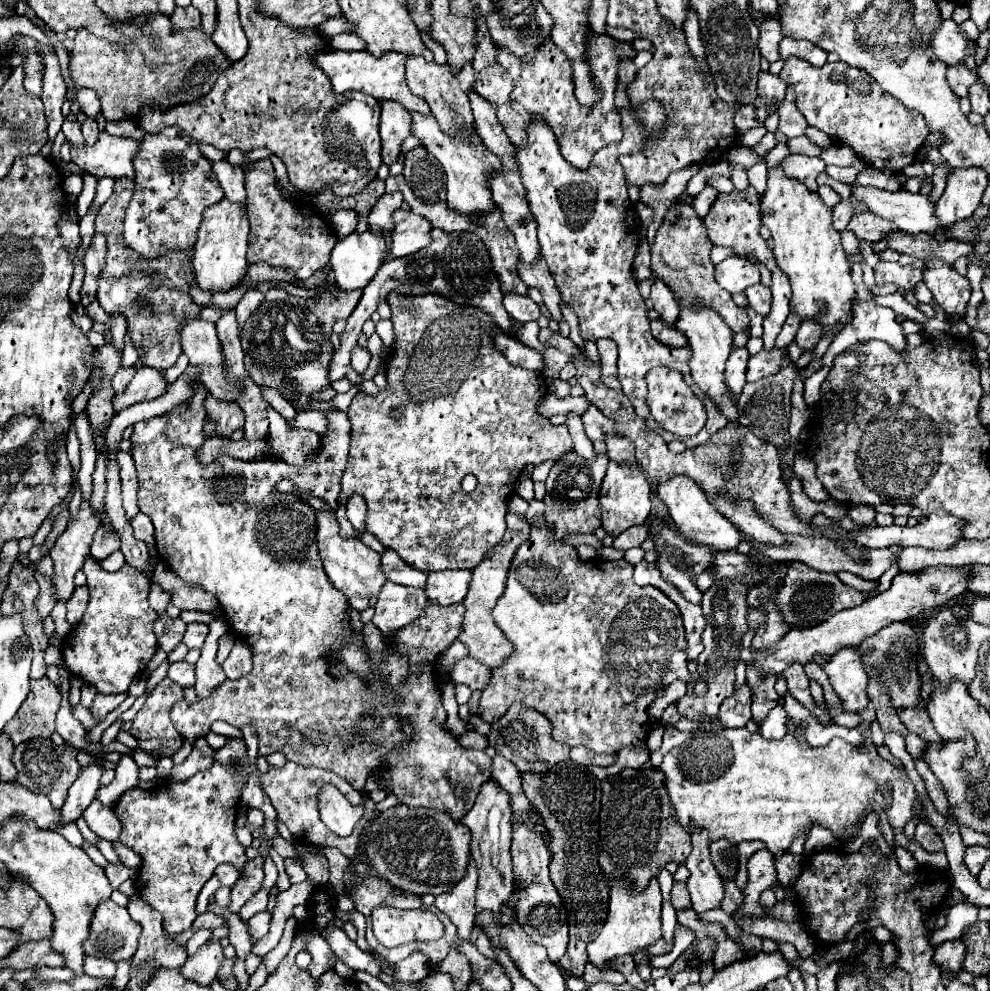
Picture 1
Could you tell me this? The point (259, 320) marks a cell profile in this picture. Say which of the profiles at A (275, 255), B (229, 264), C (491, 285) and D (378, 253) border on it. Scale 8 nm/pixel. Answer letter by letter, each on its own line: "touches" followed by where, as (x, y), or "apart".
A: apart
B: apart
C: touches (329, 367)
D: touches (350, 290)

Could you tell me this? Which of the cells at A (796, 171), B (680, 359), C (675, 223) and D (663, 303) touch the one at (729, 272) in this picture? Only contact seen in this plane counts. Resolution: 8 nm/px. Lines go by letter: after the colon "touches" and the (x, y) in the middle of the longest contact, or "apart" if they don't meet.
A: apart
B: apart
C: touches (719, 283)
D: apart

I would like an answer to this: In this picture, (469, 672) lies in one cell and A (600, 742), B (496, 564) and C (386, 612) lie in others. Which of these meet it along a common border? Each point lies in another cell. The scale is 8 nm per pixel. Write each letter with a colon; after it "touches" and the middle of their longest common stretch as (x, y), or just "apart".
A: touches (487, 680)
B: touches (480, 661)
C: apart

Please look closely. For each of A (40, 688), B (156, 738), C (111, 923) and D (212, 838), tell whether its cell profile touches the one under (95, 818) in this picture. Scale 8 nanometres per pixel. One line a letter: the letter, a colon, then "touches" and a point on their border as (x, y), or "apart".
A: apart
B: apart
C: apart
D: touches (120, 821)

